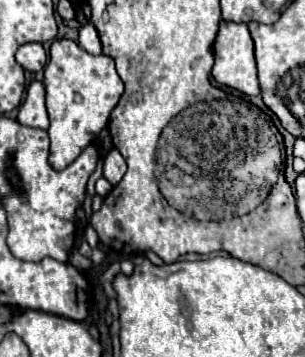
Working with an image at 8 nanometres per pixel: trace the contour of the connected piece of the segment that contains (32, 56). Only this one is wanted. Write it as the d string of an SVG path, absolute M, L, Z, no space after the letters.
M24 43L16 51L16 61L24 69L28 69L32 73L38 73L38 71L44 69L48 57L46 57L46 51L44 51L44 47L40 43Z

